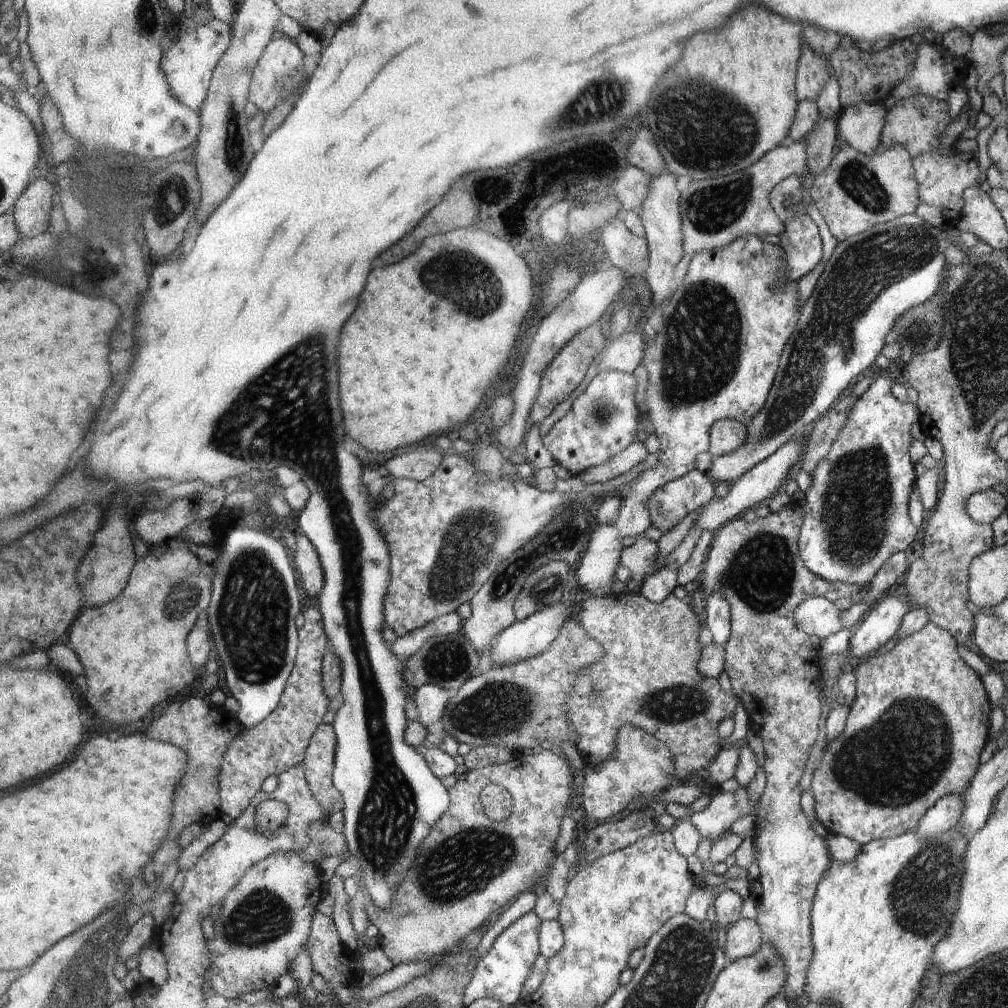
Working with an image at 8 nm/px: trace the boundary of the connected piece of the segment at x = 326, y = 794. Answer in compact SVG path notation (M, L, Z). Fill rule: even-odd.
M323 723L311 738L306 759L302 762L315 800L319 801L323 812L329 815L345 808L343 795L334 783L337 745L334 726Z

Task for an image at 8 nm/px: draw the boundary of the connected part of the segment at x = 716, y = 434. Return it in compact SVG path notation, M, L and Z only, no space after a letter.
M718 420L710 428L709 447L707 452L711 456L721 456L721 454L729 454L735 448L739 448L745 440L745 425L737 420Z

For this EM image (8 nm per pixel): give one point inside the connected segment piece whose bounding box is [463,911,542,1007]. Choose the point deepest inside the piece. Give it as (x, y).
(501, 974)

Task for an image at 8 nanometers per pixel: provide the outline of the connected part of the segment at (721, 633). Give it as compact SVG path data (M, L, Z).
M719 592L706 597L705 626L711 634L711 643L724 646L730 633L729 606Z

